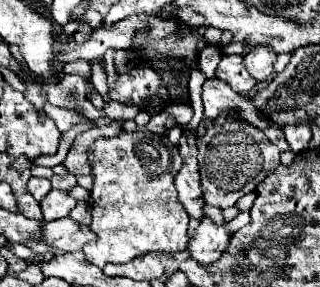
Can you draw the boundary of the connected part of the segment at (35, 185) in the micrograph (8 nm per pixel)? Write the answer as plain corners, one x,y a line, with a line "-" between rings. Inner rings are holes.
31,178
29,184
27,184
27,188
33,194
33,198
37,202
41,202
43,196
47,196
47,192
51,190
51,182
49,182
49,178

